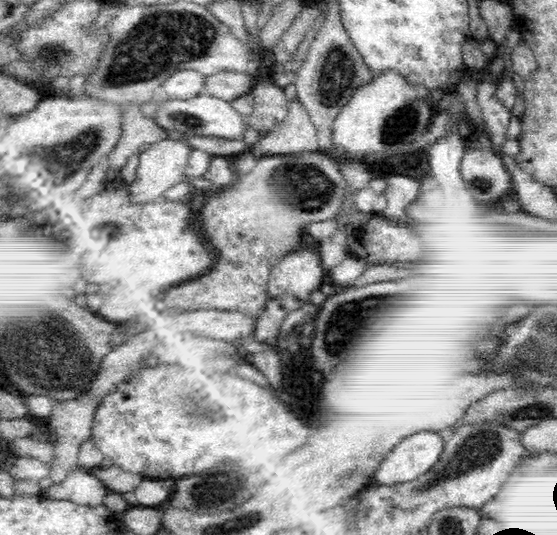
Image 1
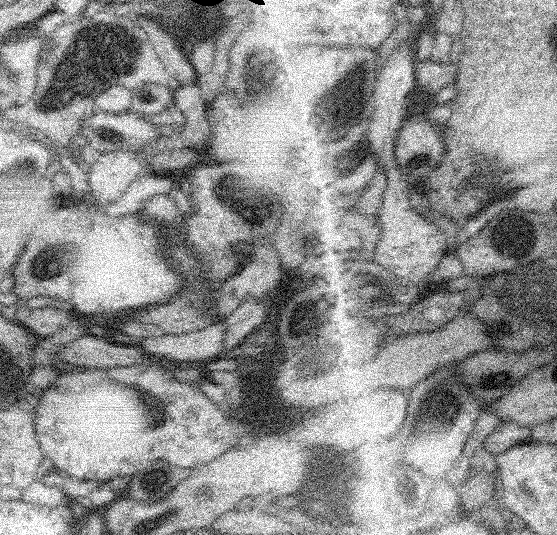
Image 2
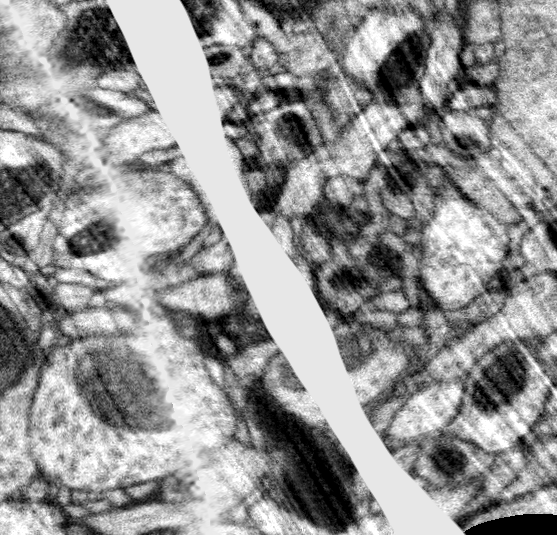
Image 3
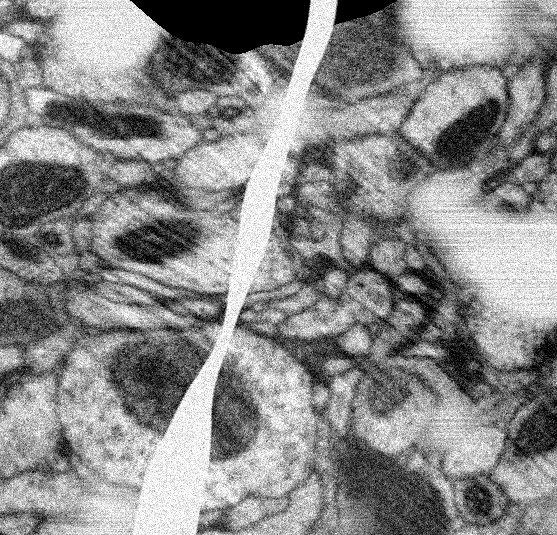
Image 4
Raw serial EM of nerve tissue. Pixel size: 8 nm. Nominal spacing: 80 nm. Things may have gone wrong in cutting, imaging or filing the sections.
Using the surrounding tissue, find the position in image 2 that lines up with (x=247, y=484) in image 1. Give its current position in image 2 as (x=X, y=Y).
(x=173, y=481)

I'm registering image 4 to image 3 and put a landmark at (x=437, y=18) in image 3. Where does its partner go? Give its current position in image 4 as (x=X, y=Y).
(x=515, y=96)

